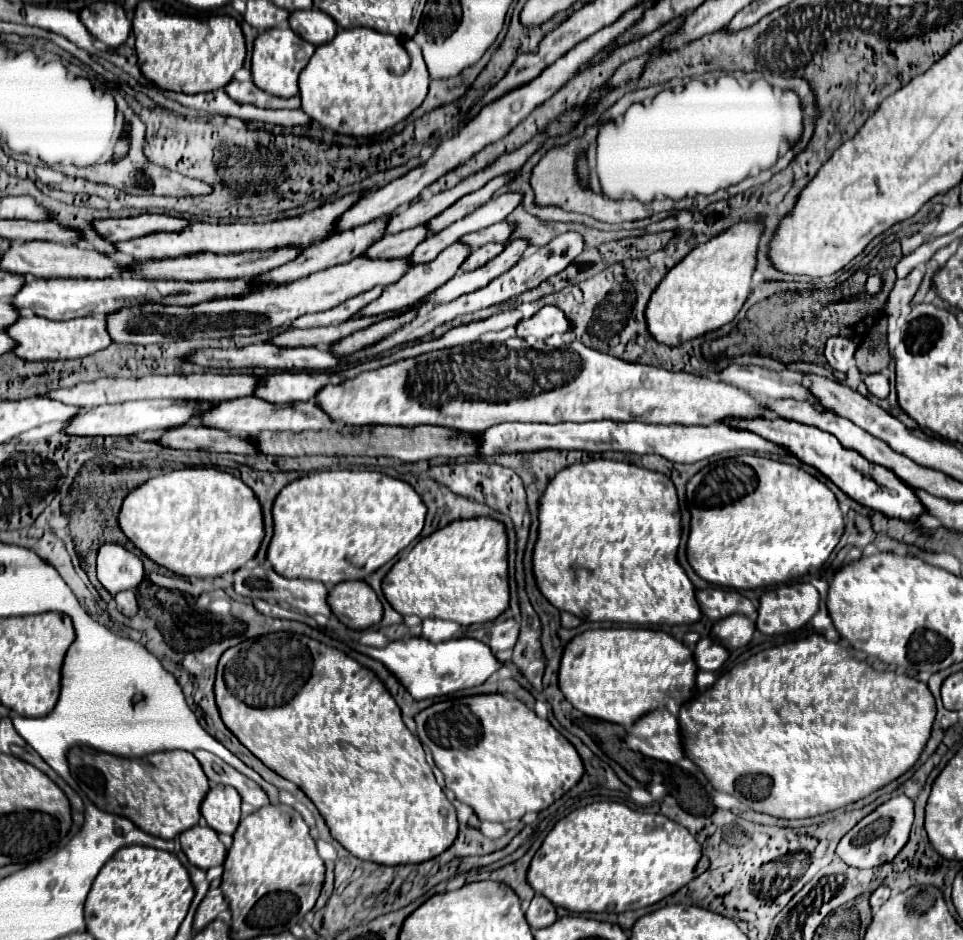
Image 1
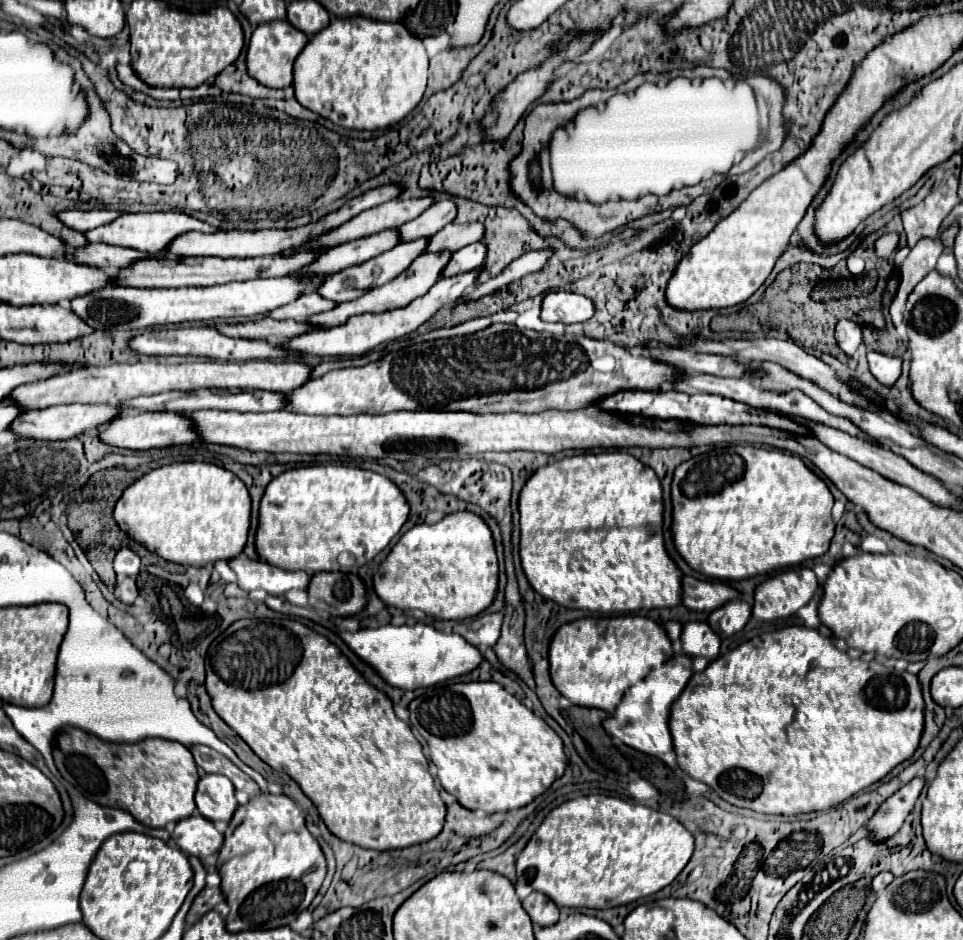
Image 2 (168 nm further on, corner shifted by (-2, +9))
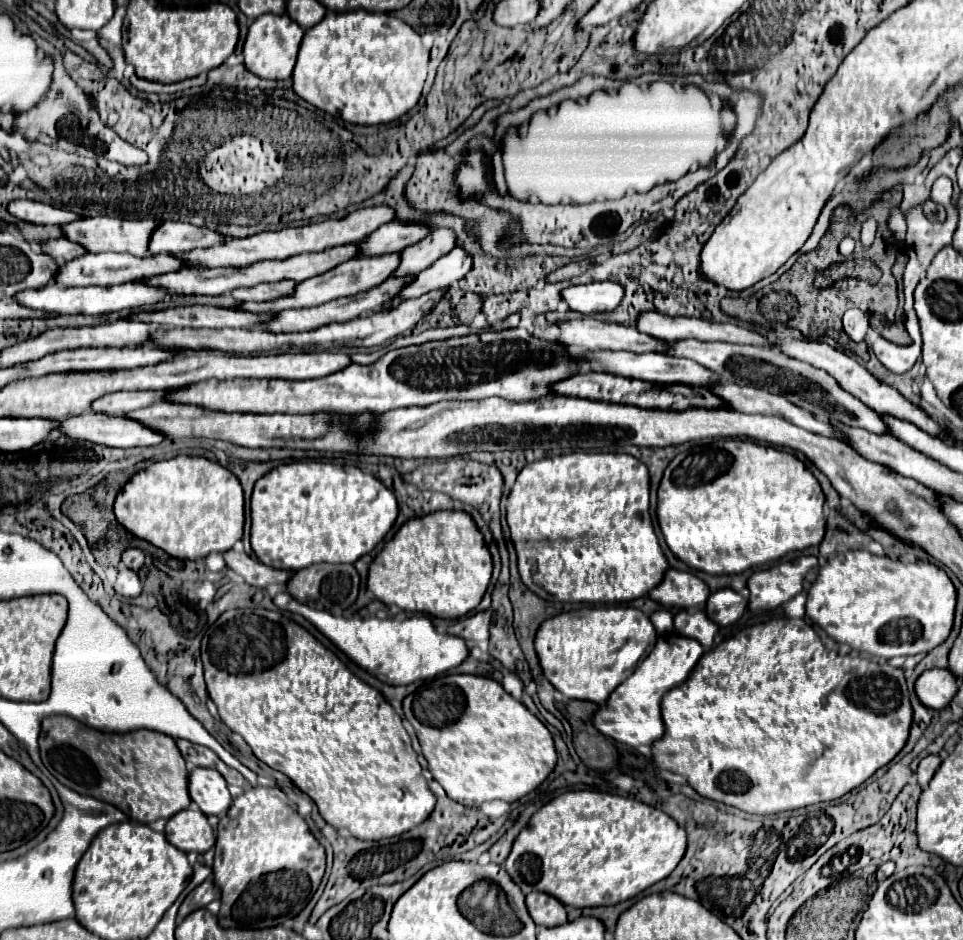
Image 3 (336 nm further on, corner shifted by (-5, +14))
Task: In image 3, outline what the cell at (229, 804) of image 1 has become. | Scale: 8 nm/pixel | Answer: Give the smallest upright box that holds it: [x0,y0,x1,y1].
[188,768,232,816]

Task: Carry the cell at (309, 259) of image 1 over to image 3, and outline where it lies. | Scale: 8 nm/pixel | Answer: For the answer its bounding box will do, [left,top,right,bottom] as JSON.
[54,254,186,286]

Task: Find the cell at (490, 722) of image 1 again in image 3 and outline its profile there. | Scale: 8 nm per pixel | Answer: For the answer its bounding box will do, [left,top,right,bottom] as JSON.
[402,674,556,808]

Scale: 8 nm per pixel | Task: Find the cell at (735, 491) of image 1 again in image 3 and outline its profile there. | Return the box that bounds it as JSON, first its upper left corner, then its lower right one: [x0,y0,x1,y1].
[656,440,826,574]

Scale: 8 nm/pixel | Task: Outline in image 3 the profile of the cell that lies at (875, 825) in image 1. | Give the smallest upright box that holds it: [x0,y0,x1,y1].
[918,754,940,788]

